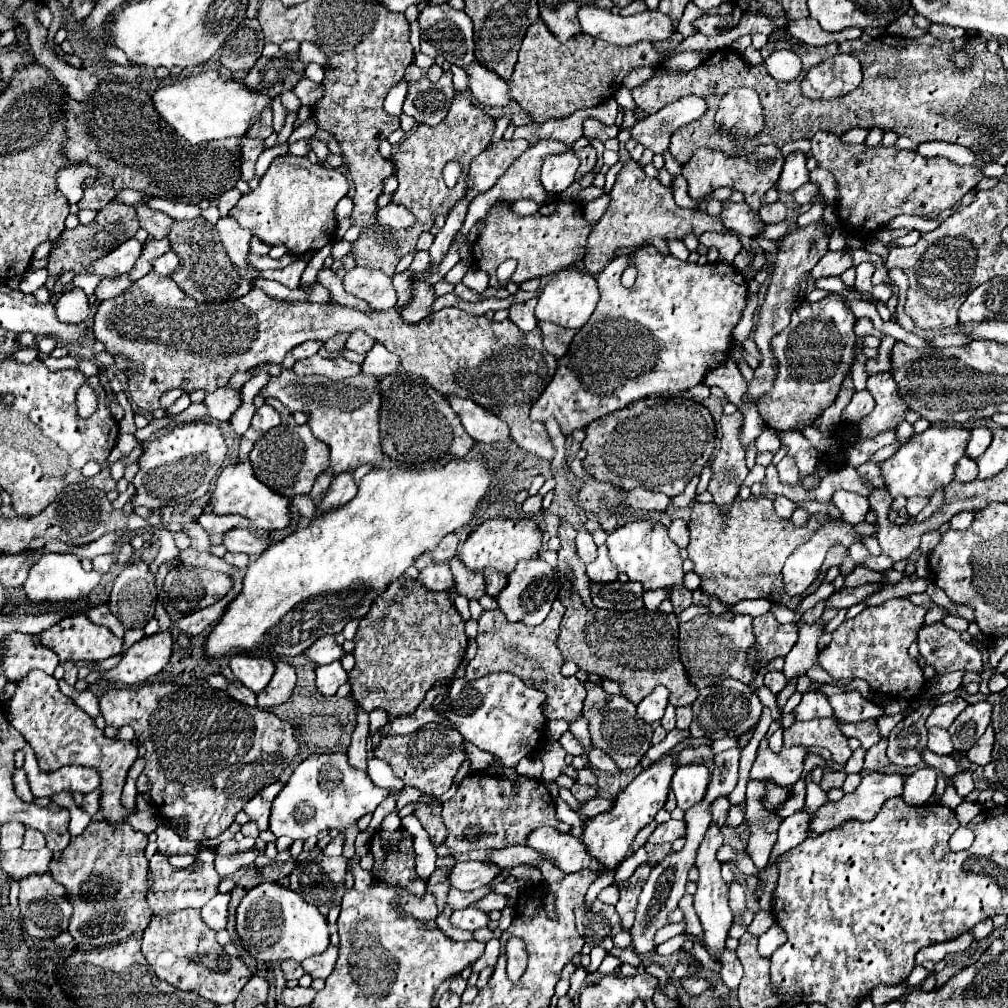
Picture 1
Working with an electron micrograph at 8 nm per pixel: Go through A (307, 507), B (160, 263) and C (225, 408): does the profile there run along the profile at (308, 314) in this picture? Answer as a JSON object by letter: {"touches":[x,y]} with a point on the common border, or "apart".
{"A":"apart","B":{"touches":[159,274]},"C":{"touches":[217,388]}}

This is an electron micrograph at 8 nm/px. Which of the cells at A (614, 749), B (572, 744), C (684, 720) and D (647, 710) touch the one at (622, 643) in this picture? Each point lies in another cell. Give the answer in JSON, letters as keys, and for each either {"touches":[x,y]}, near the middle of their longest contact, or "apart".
{"A":{"touches":[629,699]},"B":"apart","C":{"touches":[682,705]},"D":{"touches":[653,689]}}

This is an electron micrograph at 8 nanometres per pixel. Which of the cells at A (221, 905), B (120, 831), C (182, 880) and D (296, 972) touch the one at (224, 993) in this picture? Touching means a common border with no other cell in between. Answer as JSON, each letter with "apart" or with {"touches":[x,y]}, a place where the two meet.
{"A":{"touches":[205,922]},"B":{"touches":[147,926]},"C":{"touches":[176,910]},"D":"apart"}

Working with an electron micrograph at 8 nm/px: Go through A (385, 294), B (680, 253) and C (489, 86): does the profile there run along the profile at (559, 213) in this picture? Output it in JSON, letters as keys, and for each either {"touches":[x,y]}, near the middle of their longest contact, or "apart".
{"A":"apart","B":"apart","C":"apart"}

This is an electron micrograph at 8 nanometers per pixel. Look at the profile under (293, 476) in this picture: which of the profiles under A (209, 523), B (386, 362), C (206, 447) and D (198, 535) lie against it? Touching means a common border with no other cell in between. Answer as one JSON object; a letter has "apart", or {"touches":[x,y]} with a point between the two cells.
{"A":"apart","B":"apart","C":"apart","D":"apart"}

